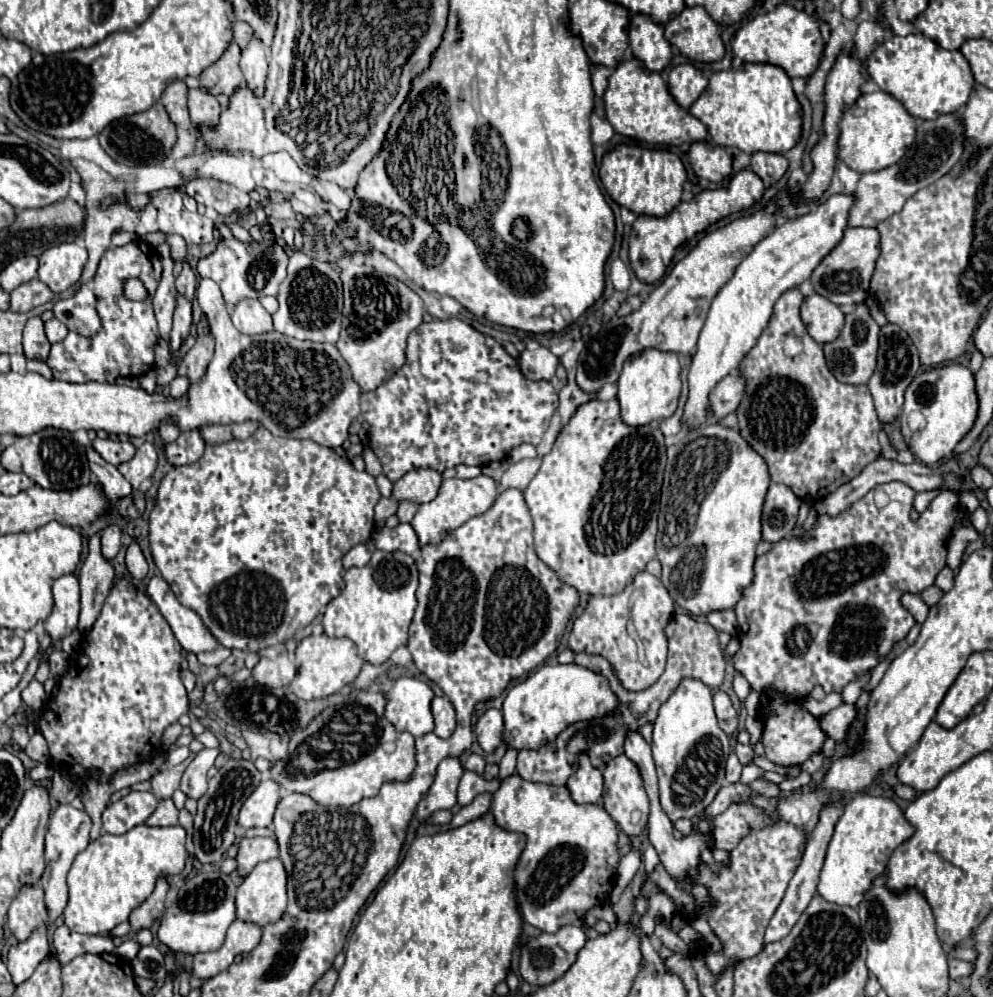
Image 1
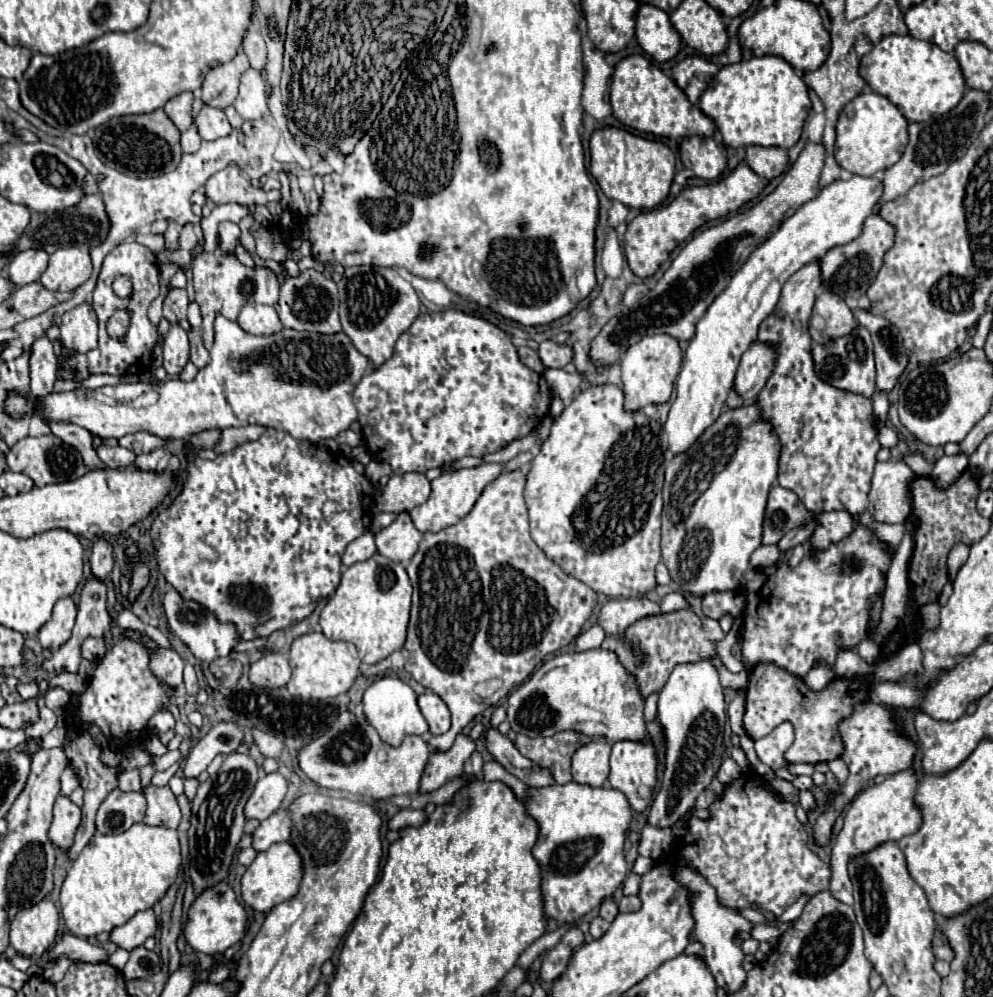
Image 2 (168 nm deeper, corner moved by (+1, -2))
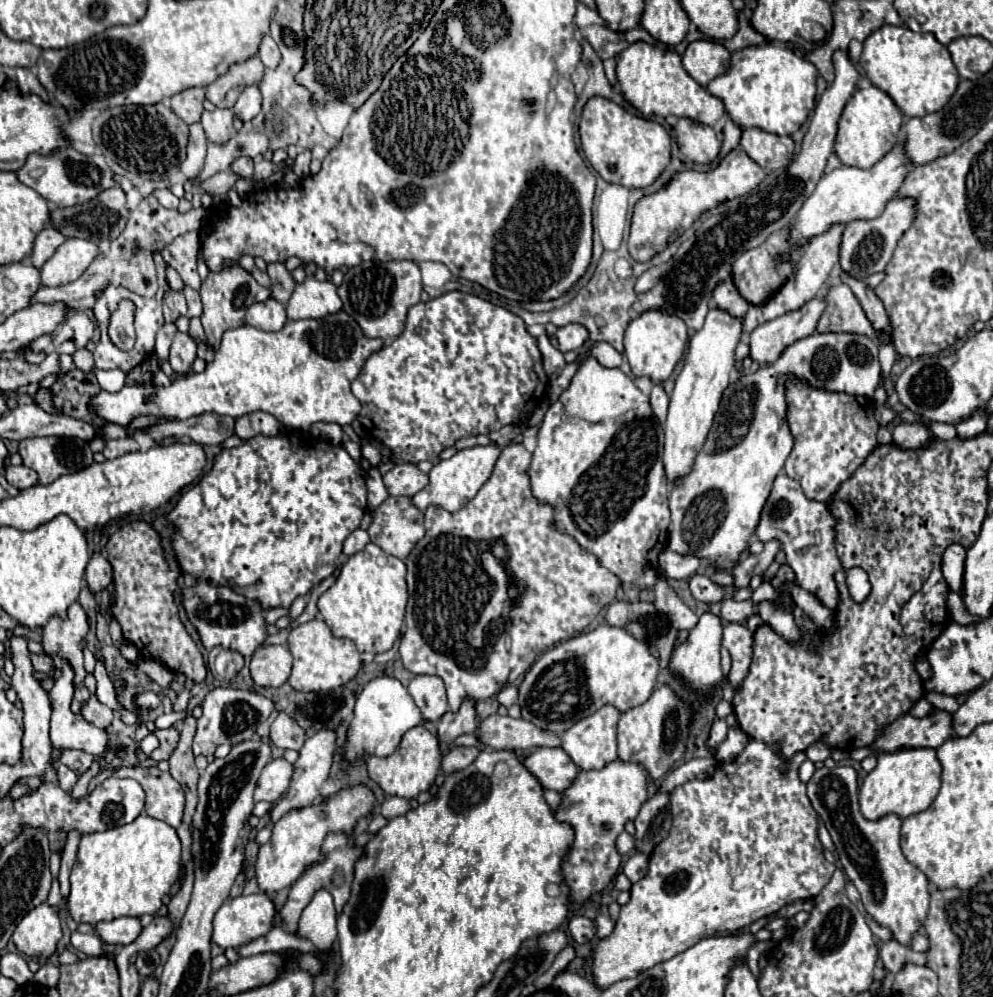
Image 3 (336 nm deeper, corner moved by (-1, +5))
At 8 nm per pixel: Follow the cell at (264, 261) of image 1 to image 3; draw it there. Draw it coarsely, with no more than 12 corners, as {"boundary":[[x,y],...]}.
{"boundary":[[239,264],[209,272],[201,286],[201,322],[217,348],[245,310],[271,288]]}

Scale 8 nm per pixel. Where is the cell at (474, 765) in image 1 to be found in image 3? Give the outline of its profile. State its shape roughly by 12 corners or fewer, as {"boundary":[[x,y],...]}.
{"boundary":[[453,748],[445,754],[441,768],[445,774],[473,764],[477,748]]}

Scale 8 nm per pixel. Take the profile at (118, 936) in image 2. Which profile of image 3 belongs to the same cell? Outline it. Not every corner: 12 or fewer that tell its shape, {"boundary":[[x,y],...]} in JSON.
{"boundary":[[137,916],[99,922],[107,944],[131,944],[143,926]]}

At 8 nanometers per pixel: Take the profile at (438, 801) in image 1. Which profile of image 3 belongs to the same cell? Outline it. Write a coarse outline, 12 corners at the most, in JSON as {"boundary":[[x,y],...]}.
{"boundary":[[465,702],[457,714],[447,712],[437,722],[441,752],[455,738],[475,734],[479,722],[475,704]]}

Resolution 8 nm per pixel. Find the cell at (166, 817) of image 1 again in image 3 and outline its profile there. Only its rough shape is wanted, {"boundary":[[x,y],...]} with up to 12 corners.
{"boundary":[[121,768],[115,776],[137,780],[145,812],[177,828],[185,796],[169,772]]}

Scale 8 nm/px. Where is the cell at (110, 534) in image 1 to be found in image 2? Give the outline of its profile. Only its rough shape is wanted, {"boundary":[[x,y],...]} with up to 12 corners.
{"boundary":[[95,541],[89,563],[95,579],[105,581],[113,569],[113,549]]}

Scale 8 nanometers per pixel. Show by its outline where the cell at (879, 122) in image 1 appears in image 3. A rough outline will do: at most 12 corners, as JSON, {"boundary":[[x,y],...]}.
{"boundary":[[877,86],[839,118],[835,152],[871,168],[897,146],[903,112]]}

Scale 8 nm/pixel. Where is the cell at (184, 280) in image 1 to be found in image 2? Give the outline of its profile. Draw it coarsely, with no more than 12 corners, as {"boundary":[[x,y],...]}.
{"boundary":[[169,289],[163,317],[179,323],[187,317],[185,289]]}

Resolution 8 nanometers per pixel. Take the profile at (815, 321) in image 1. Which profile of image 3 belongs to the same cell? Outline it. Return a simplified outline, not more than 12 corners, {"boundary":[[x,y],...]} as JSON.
{"boundary":[[847,284],[831,286],[817,332],[877,338]]}

